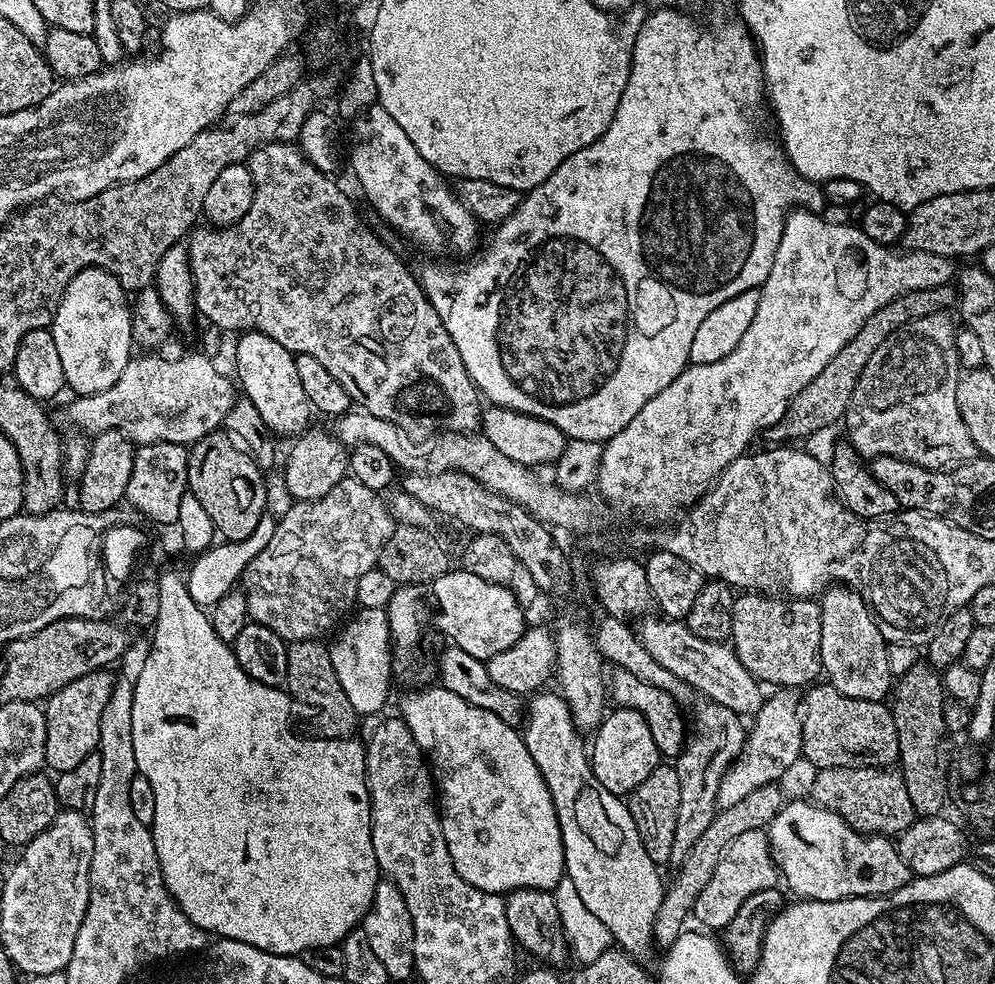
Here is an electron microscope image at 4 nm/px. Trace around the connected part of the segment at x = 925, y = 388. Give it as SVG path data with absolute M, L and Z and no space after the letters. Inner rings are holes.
M945 313L927 315L899 327L892 335L894 340L908 340L908 352L916 352L916 372L920 372L920 396L852 396L848 408L844 412L843 427L848 427L847 443L855 448L864 458L889 456L905 460L923 468L947 470L956 468L977 459L974 438L970 438L970 430L966 430L966 422L962 422L958 410L957 382L960 365L957 358L955 325L951 324Z

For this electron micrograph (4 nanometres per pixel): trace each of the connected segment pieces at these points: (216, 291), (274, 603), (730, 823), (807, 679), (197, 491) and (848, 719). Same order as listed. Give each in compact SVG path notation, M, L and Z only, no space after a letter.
M296 142L291 144L267 144L261 148L256 148L248 156L247 161L248 169L252 171L252 181L256 189L254 190L254 202L250 202L250 210L246 210L246 214L238 222L229 224L227 226L196 226L191 229L190 235L186 240L186 247L188 250L188 262L189 268L193 274L193 298L195 300L195 311L201 316L204 315L207 322L211 327L220 329L221 333L228 334L228 332L236 332L235 334L243 334L245 332L261 332L266 334L270 338L274 338L274 342L278 342L278 346L286 346L286 350L290 350L296 356L302 354L308 354L310 357L317 359L318 362L322 362L322 366L326 366L326 370L330 370L330 374L334 374L334 378L338 378L338 382L342 382L342 390L346 390L346 394L352 401L354 401L363 411L369 412L376 418L388 419L394 424L404 424L404 416L410 416L412 422L416 422L416 428L412 426L414 432L418 435L424 432L435 432L437 430L448 431L460 431L466 432L469 430L476 430L481 427L482 424L482 397L477 389L476 383L470 378L470 374L466 370L466 366L462 362L462 354L458 354L458 346L454 346L454 342L450 338L450 334L446 330L446 326L442 326L442 318L438 318L438 314L434 310L434 306L428 301L428 296L425 294L424 289L421 288L417 275L411 272L366 225L360 221L360 216L356 213L356 208L352 205L352 200L335 184L333 177L322 170L318 170L318 167L311 164L307 160L306 154L300 149L300 145Z
M347 476L320 499L293 501L290 504L291 507L283 514L282 518L277 519L274 535L270 542L266 544L266 548L246 566L244 571L243 583L256 584L256 600L254 596L248 602L249 621L253 624L266 626L267 629L272 630L283 638L285 642L317 639L322 636L322 633L328 631L350 606L355 605L358 579L362 578L367 570L379 565L382 546L389 541L391 534L393 534L396 521L393 519L387 503L385 501L383 503L381 499L383 497L379 493L370 490L368 486L363 486L362 482L358 482L357 479Z
M779 783L762 785L760 789L753 793L746 794L740 802L729 808L720 808L716 817L706 826L706 831L702 833L702 838L694 842L690 851L683 857L680 869L676 872L676 877L665 887L662 898L660 912L656 916L654 940L657 945L667 946L676 941L682 929L685 927L684 919L689 919L694 902L698 894L706 887L706 882L710 882L710 877L714 875L714 866L722 858L722 854L738 838L738 834L746 834L746 830L767 829L769 822L780 813L781 808L786 803L786 796L780 793Z
M737 595L732 601L730 647L748 673L765 685L776 684L772 686L777 689L800 690L811 685L822 672L820 605L812 598L783 599Z
M223 430L203 436L191 445L188 453L188 492L202 502L217 533L228 542L250 538L260 519L266 515L268 488L264 485L264 476L256 459Z
M816 682L803 693L802 715L799 717L799 722L802 756L805 761L808 759L813 764L813 769L892 768L899 761L898 729L894 726L892 710L887 703L850 698L839 692L833 684Z

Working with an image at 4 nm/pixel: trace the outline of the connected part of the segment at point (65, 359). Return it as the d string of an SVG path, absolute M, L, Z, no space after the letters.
M104 268L82 270L70 282L70 286L66 286L62 302L58 302L58 310L52 319L50 331L54 342L58 345L65 385L69 389L73 388L76 396L102 394L102 390L110 390L110 386L118 382L122 370L126 370L128 361L134 356L131 320L129 293L124 291L116 277L110 275Z

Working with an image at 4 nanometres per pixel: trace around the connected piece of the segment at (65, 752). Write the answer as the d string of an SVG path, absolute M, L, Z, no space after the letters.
M93 668L66 687L59 688L43 705L46 718L44 762L49 769L53 768L53 773L74 770L84 758L99 749L98 726L102 722L102 710L106 710L106 702L110 702L114 683L110 673L108 668Z

